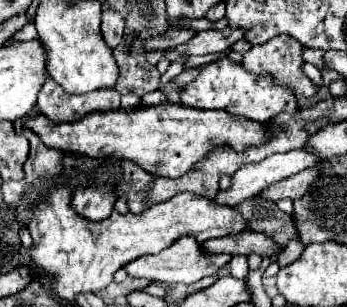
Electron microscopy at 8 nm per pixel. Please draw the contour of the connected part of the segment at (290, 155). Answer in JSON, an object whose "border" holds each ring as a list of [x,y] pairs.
{"border":[[[303,148],[285,152],[285,154],[273,154],[257,164],[241,166],[231,176],[229,190],[219,190],[219,194],[211,202],[217,206],[235,208],[241,202],[255,198],[261,190],[269,188],[271,184],[283,178],[289,178],[291,174],[297,174],[299,170],[305,170],[315,164],[317,164],[317,158],[313,154],[309,156]]]}

